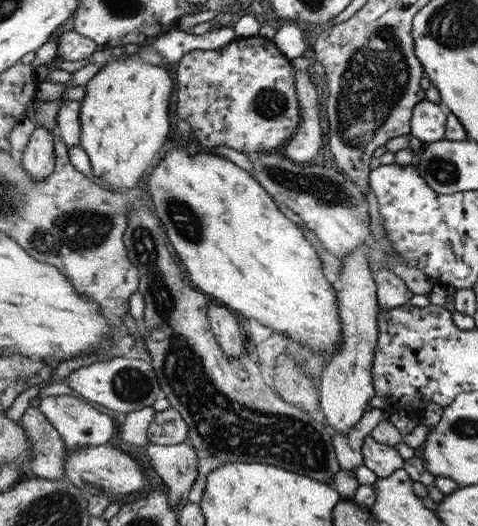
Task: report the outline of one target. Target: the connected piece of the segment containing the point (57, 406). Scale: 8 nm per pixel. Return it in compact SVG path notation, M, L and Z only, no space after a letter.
M71 395L48 396L37 403L49 417L49 421L59 429L70 450L81 450L87 446L103 446L108 444L115 434L119 434L115 420L109 414L97 410L95 406L91 406L79 398Z

